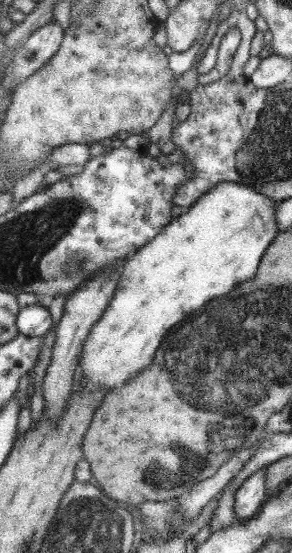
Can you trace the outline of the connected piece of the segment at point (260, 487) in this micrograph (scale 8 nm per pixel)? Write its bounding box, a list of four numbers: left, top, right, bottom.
[233,468,267,523]

